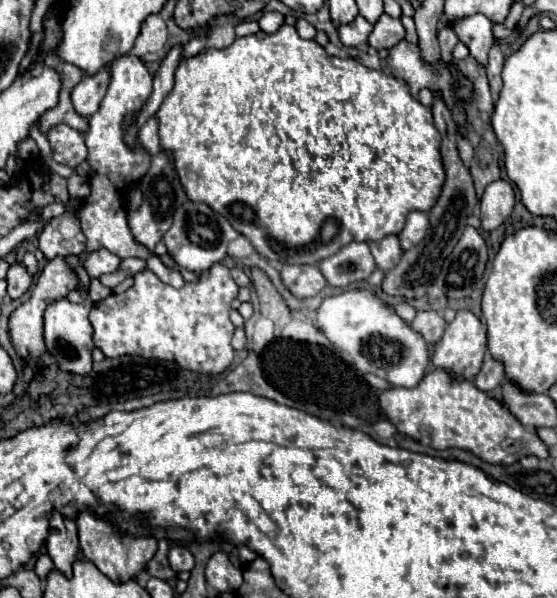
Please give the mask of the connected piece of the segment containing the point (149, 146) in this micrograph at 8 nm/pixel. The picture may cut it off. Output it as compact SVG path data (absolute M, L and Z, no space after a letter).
M151 116L141 128L139 128L138 142L148 154L155 154L161 150L159 136L157 136L157 116Z

